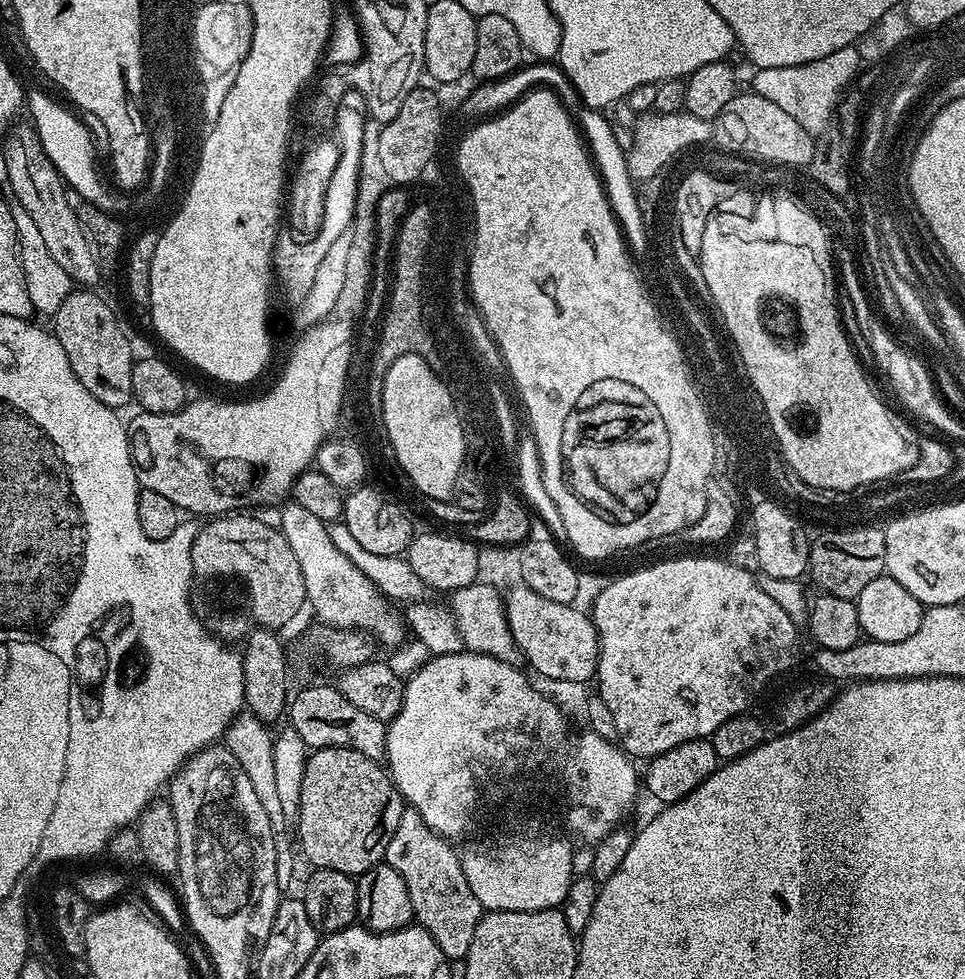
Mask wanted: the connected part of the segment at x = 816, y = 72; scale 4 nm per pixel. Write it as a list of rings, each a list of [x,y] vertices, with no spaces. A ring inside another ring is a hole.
[[[849,46],[834,50],[834,54],[826,54],[826,58],[818,58],[814,62],[761,68],[755,73],[757,76],[753,78],[750,88],[762,98],[770,98],[770,102],[782,106],[782,110],[786,110],[786,114],[793,116],[803,128],[817,130],[828,119],[833,119],[842,93],[853,83],[852,75],[859,68],[862,68],[859,50],[856,46]]]

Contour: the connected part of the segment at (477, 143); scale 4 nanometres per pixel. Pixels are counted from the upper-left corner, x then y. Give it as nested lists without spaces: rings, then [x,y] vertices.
[[[533,90],[500,115],[473,123],[469,127],[472,129],[461,138],[460,145],[456,148],[456,168],[460,171],[459,179],[467,185],[469,194],[474,196],[474,206],[481,213],[470,285],[475,311],[480,311],[480,316],[493,337],[488,336],[498,345],[506,372],[512,375],[512,380],[520,391],[520,400],[528,411],[527,427],[537,442],[542,478],[545,479],[547,493],[554,500],[565,523],[567,543],[572,544],[578,555],[585,556],[588,560],[604,560],[607,556],[615,557],[625,552],[627,548],[647,545],[653,540],[689,528],[694,517],[702,516],[708,501],[704,476],[708,476],[708,467],[712,465],[712,440],[708,437],[708,424],[704,424],[704,412],[700,412],[700,404],[696,404],[698,394],[694,393],[691,385],[693,373],[684,361],[681,341],[668,340],[670,334],[663,330],[661,313],[653,297],[645,289],[641,274],[625,243],[624,233],[608,202],[601,177],[590,159],[589,149],[573,117],[572,120],[568,117],[568,112],[569,109],[561,104],[553,92]]]

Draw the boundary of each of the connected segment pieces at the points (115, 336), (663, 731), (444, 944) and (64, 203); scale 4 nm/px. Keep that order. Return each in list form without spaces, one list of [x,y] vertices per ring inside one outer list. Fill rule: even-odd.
[[[73,290],[56,311],[54,323],[54,334],[62,342],[62,350],[66,350],[78,382],[108,408],[120,410],[123,404],[131,405],[134,355],[115,310],[96,290]]]
[[[681,554],[673,559],[664,560],[661,564],[649,564],[617,575],[617,580],[612,580],[596,596],[596,601],[590,607],[590,615],[596,633],[600,639],[600,653],[594,684],[597,684],[598,694],[602,702],[606,702],[610,714],[614,717],[616,727],[616,740],[619,747],[623,748],[633,758],[651,758],[662,754],[666,750],[674,750],[682,742],[703,740],[711,737],[722,722],[735,716],[743,716],[749,711],[752,699],[771,682],[776,676],[776,668],[784,672],[796,660],[796,628],[797,621],[788,616],[786,610],[774,602],[772,598],[761,590],[752,572],[731,564],[728,560],[715,560],[712,556],[696,556],[700,554]]]
[[[405,807],[402,818],[398,818],[398,830],[394,830],[394,838],[390,838],[390,846],[386,846],[383,863],[394,870],[402,870],[402,882],[406,882],[406,890],[410,890],[410,906],[415,923],[428,931],[430,938],[438,942],[438,950],[449,962],[463,961],[470,950],[470,942],[474,938],[474,930],[478,926],[482,909],[478,898],[474,898],[474,890],[470,890],[470,882],[466,882],[466,874],[462,874],[460,852],[445,837],[440,836],[426,822],[422,822],[422,814],[418,810]],[[442,850],[442,872],[440,878],[436,874],[438,852]],[[450,866],[450,884],[446,880]],[[418,870],[420,886],[418,882]]]
[[[13,126],[9,128],[8,138],[2,144],[2,148],[4,148],[4,170],[8,174],[8,184],[12,187],[13,194],[16,195],[14,197],[15,203],[20,204],[22,210],[26,210],[26,214],[30,214],[30,218],[34,218],[34,226],[38,226],[38,231],[42,233],[42,239],[46,242],[46,250],[50,250],[54,262],[58,262],[58,266],[62,266],[62,270],[66,270],[69,278],[80,286],[96,286],[100,280],[101,261],[90,254],[86,234],[82,234],[82,226],[78,226],[76,209],[73,201],[68,201],[69,193],[66,191],[66,185],[60,176],[60,171],[56,169],[54,162],[50,162],[35,127],[27,127]]]

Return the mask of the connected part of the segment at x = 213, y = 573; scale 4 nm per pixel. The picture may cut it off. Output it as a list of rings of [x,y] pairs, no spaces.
[[[221,514],[209,519],[205,523],[208,525],[197,531],[192,547],[192,583],[199,615],[208,631],[225,642],[243,641],[255,627],[280,630],[299,614],[308,599],[302,582],[302,566],[298,566],[290,542],[286,542],[279,527],[271,528],[266,521],[248,515],[252,514]]]

